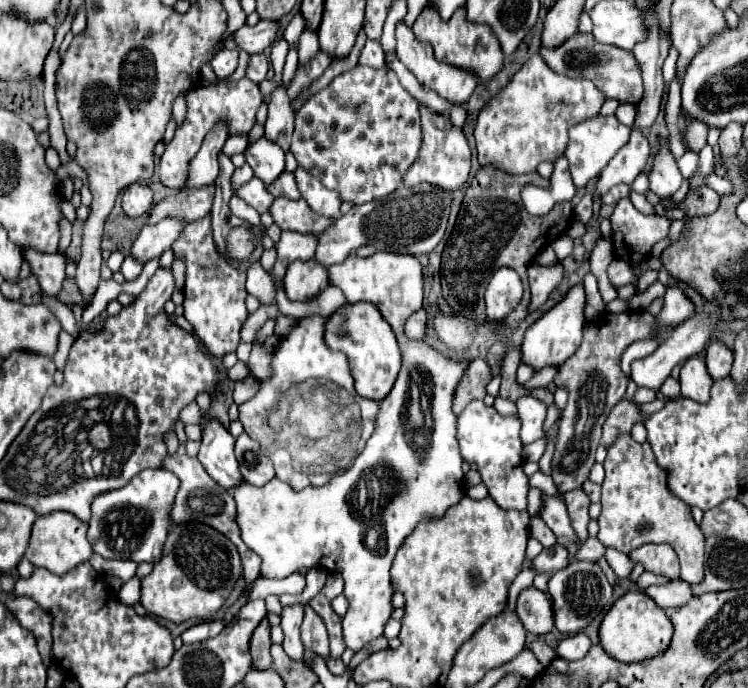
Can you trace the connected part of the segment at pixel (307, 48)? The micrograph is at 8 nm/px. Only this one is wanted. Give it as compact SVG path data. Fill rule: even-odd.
M304 29L304 33L300 35L300 43L298 43L298 63L304 65L306 61L310 61L310 57L314 57L314 53L318 53L318 49L320 49L318 33Z

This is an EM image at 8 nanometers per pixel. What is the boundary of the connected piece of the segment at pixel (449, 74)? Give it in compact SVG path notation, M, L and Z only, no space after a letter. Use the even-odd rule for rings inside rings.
M402 21L396 27L396 53L398 53L398 59L416 75L420 85L436 91L442 99L450 101L452 105L464 105L470 99L470 95L472 95L472 91L478 83L478 77L474 77L472 73L466 73L464 69L454 69L450 65L444 65L444 63L436 61L430 45L424 45L424 43L416 41L412 29L408 29Z

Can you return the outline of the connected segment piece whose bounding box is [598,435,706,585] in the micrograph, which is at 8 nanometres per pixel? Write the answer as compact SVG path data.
M622 435L616 439L612 447L608 447L608 457L604 461L606 469L606 479L602 483L602 513L598 517L600 531L598 539L606 547L614 547L622 553L630 553L634 547L646 545L646 543L668 543L672 549L676 549L682 565L682 579L690 585L696 585L704 577L704 543L706 539L702 537L700 527L694 523L690 507L686 507L678 497L674 497L666 489L666 473L656 465L654 453L648 443L636 443L630 435Z

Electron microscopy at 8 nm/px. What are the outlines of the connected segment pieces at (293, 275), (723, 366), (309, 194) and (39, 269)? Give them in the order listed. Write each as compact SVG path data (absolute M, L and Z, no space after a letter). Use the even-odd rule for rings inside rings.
M316 259L294 261L288 265L284 277L284 291L290 301L314 299L326 287L328 287L328 273L320 263L316 263Z
M714 339L706 349L704 361L706 361L710 377L722 379L730 373L730 367L732 367L732 349L724 341Z
M302 167L296 169L296 183L298 189L302 193L302 199L318 213L324 215L328 219L338 219L340 217L340 205L342 199L338 197L338 193L334 193L332 189L326 189L316 177L312 177L308 171L304 171Z
M24 251L24 259L30 263L32 273L38 277L40 287L46 297L52 297L58 301L58 293L62 293L62 285L66 279L64 267L66 267L66 257L60 253L38 253L38 251Z

